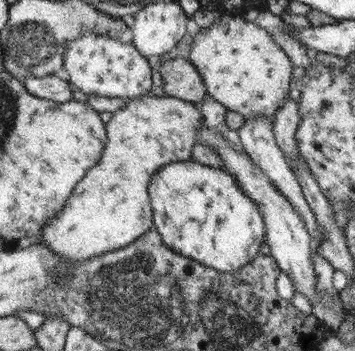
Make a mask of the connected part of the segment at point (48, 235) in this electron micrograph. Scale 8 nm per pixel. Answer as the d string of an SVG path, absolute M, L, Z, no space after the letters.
M158 92L126 100L122 108L111 115L105 126L106 143L100 159L80 179L66 199L62 211L48 219L40 229L38 243L48 246L66 262L82 262L96 254L123 248L132 243L152 226L152 214L147 186L156 170L163 165L183 162L190 158L190 149L198 143L198 127L203 115L196 103L170 96L158 96Z

